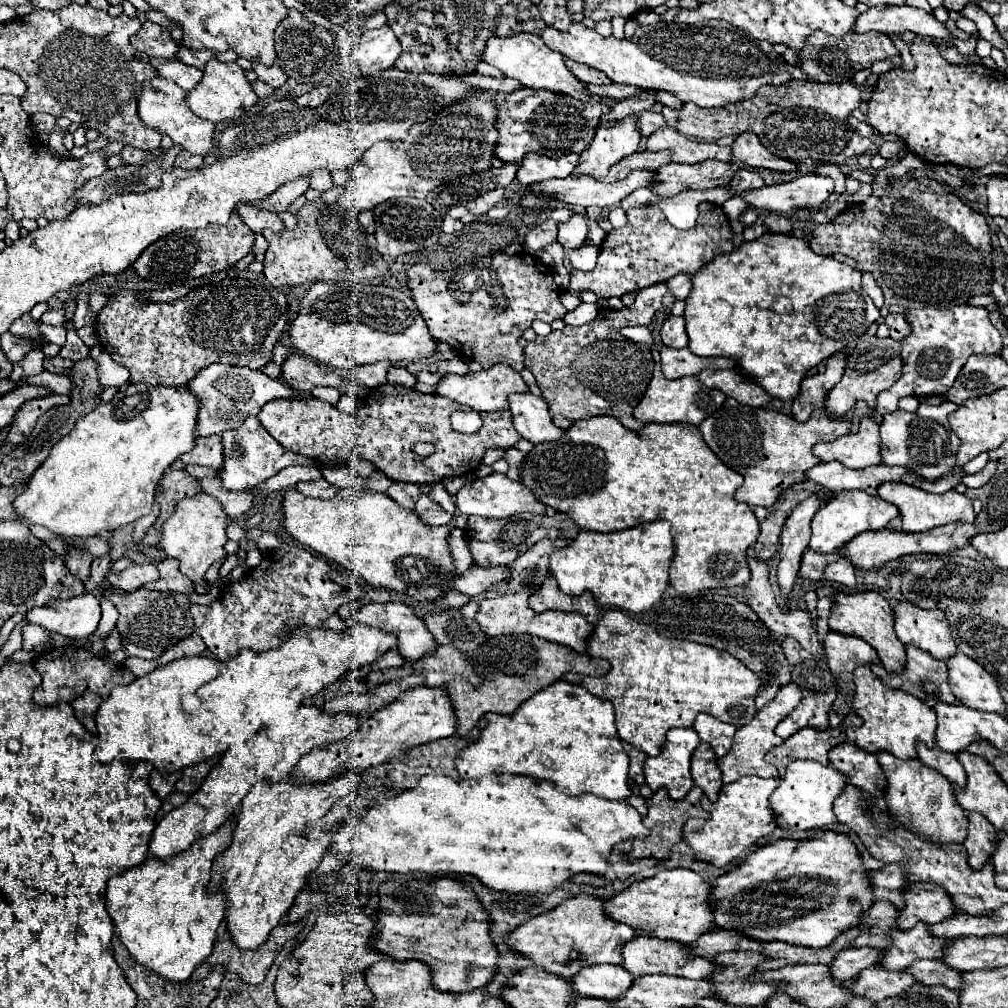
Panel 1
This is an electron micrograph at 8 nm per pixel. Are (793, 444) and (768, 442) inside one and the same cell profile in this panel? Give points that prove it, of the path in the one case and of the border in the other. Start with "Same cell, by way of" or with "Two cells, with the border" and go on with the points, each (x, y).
Same cell, by way of (787, 449)

